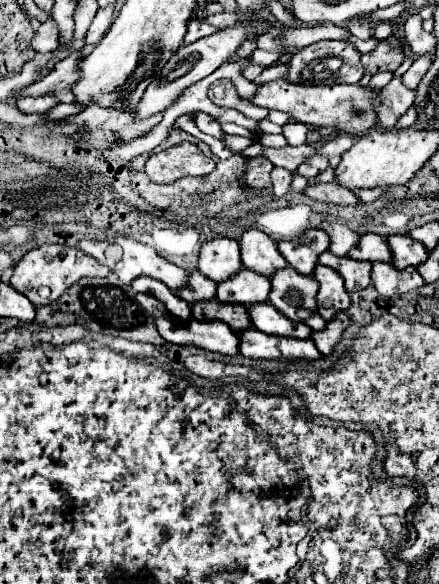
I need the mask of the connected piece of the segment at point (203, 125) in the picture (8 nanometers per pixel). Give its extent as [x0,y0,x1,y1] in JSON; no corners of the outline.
[194,111,222,139]

